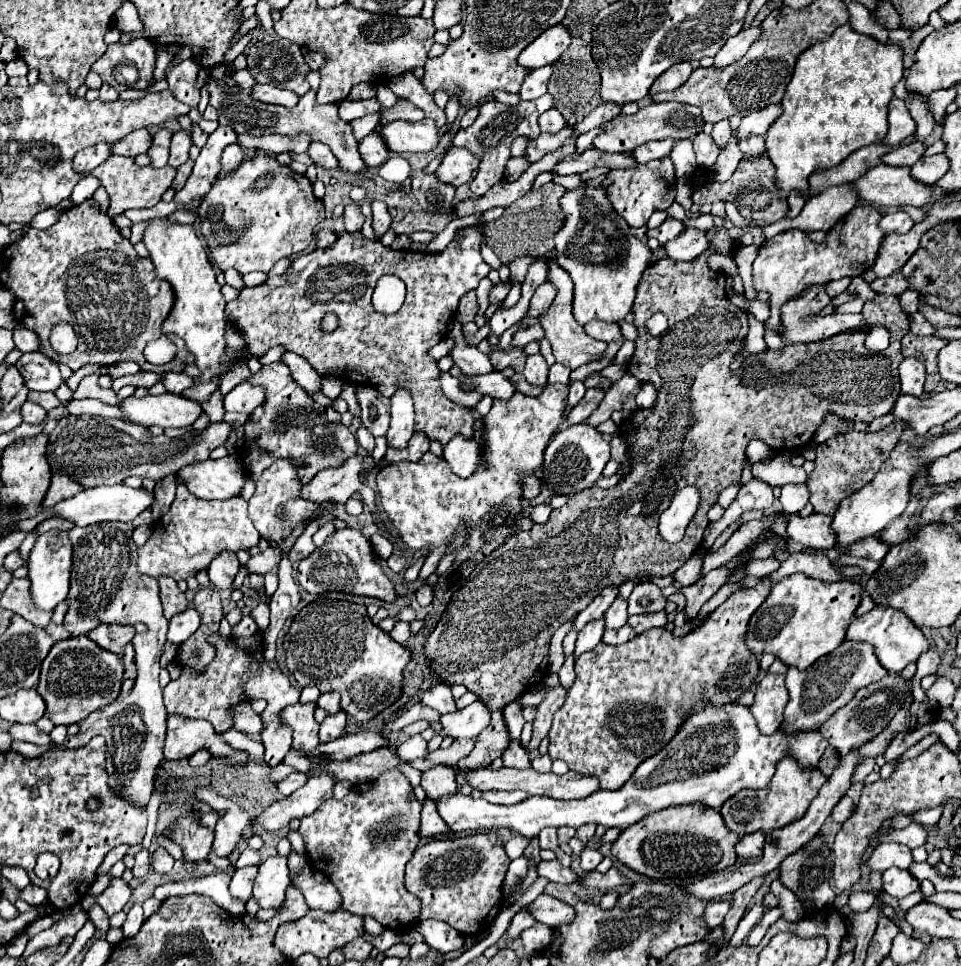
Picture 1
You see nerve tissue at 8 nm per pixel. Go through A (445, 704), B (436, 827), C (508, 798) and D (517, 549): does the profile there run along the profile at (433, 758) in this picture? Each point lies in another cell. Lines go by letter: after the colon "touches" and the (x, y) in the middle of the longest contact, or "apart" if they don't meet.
A: apart
B: apart
C: apart
D: touches (468, 754)

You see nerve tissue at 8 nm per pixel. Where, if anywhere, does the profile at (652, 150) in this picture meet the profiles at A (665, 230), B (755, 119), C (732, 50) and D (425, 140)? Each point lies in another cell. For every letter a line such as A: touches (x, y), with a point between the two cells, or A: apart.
A: apart
B: apart
C: apart
D: apart

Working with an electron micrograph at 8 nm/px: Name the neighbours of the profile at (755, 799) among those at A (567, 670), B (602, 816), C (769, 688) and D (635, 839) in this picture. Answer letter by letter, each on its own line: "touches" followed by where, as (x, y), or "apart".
A: apart
B: touches (772, 776)
C: apart
D: touches (725, 824)

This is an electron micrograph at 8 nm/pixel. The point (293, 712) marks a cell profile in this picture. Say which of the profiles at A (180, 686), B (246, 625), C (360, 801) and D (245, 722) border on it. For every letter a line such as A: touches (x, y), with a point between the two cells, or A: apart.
A: touches (286, 724)
B: apart
C: apart
D: apart

